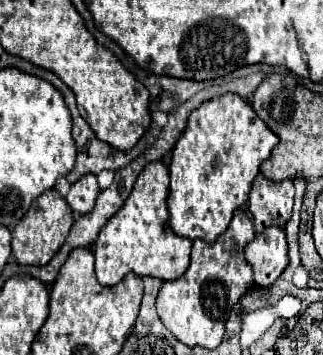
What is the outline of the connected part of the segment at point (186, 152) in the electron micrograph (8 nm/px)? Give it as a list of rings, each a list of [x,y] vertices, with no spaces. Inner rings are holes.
[[[237,94],[213,98],[193,110],[169,166],[169,214],[175,234],[213,244],[227,230],[233,212],[247,202],[259,166],[271,156],[275,144],[277,136]]]

